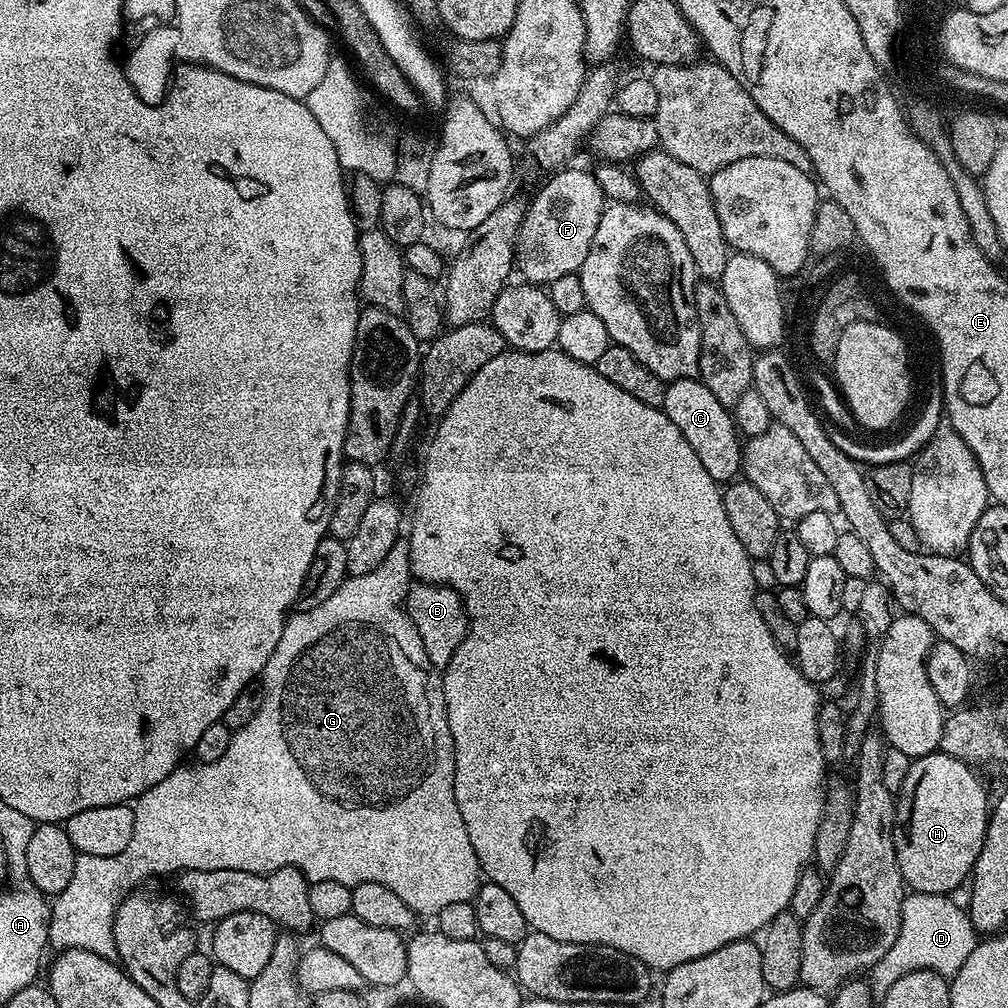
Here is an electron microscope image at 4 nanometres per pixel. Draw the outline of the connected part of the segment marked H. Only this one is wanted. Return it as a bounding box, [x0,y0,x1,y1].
[894,750,990,896]

